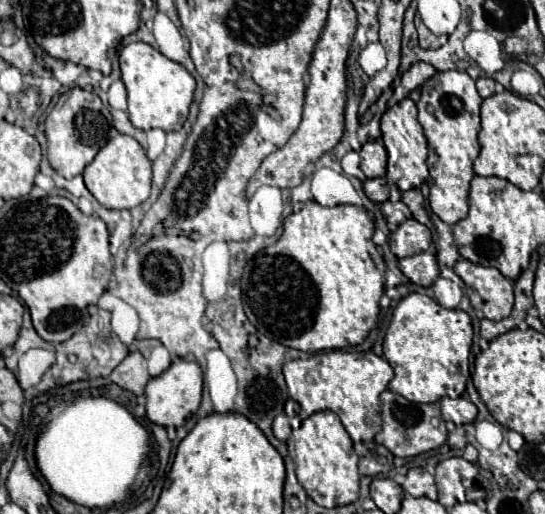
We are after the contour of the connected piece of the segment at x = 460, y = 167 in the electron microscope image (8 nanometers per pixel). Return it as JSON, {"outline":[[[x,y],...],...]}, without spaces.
{"outline":[[[443,71],[433,75],[419,93],[417,109],[419,123],[425,129],[425,137],[429,143],[429,175],[431,175],[431,193],[429,205],[435,215],[447,225],[455,225],[457,221],[467,217],[469,205],[469,183],[473,179],[473,161],[479,155],[479,107],[483,99],[477,93],[475,81],[465,71]]]}

